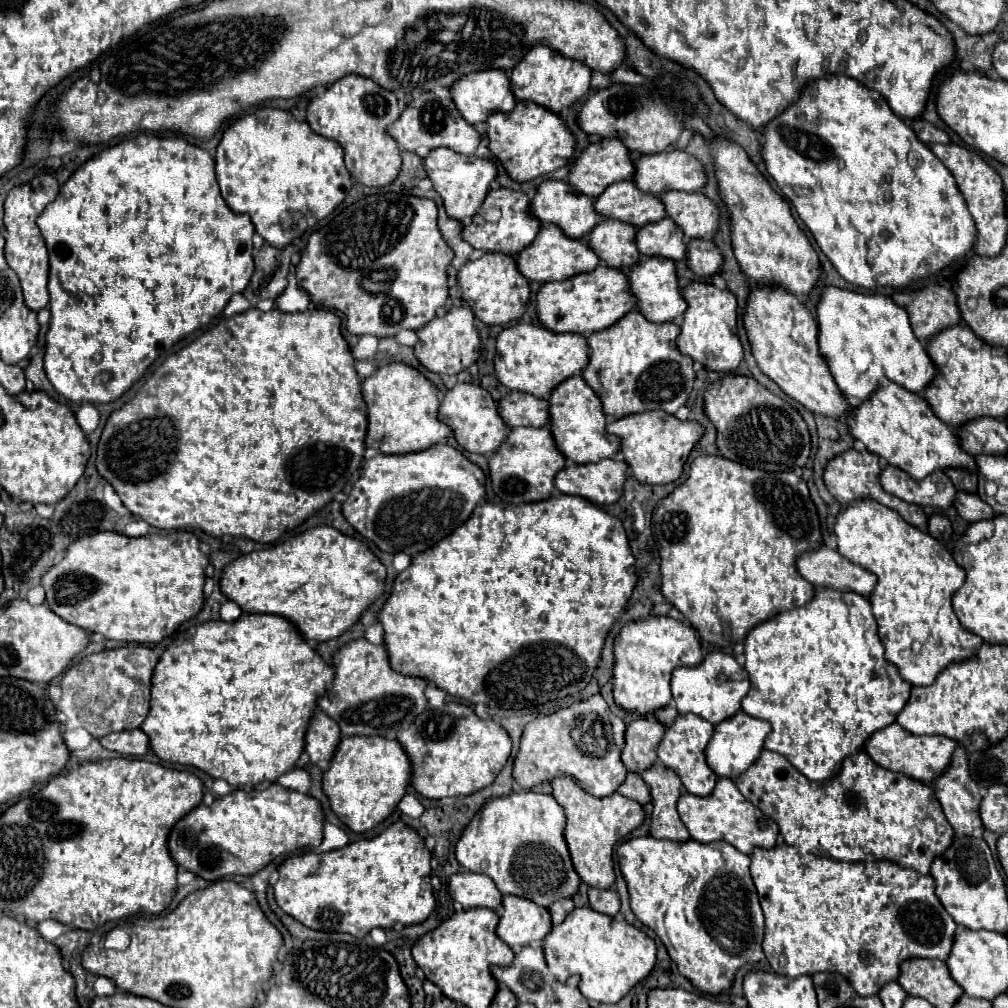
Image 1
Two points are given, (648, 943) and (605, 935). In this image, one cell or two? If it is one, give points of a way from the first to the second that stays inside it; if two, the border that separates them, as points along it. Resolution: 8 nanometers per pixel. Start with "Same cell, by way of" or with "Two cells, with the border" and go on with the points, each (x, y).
Same cell, by way of (627, 942)

